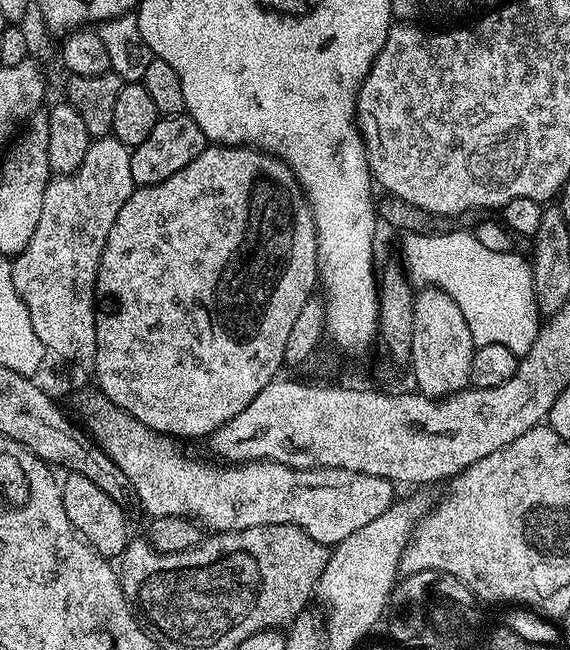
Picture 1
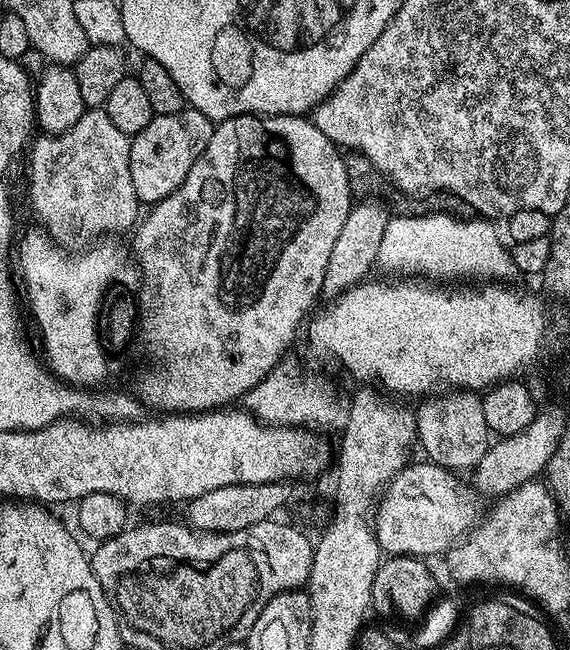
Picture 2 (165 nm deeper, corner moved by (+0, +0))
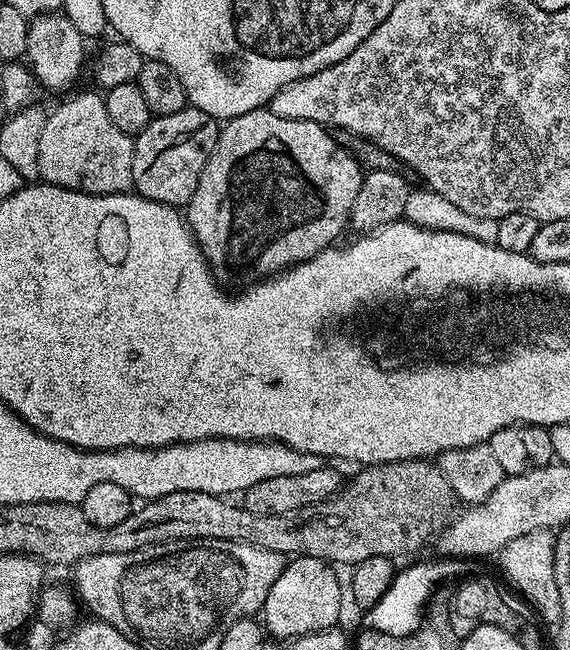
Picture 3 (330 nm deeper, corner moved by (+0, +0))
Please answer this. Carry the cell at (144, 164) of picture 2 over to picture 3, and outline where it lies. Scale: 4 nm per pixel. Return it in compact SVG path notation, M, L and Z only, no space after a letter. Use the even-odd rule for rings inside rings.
M191 106L178 110L178 114L153 118L135 137L132 146L135 195L168 204L174 209L187 206L198 186L198 178L202 178L202 170L214 150L220 129L221 125L214 117Z

